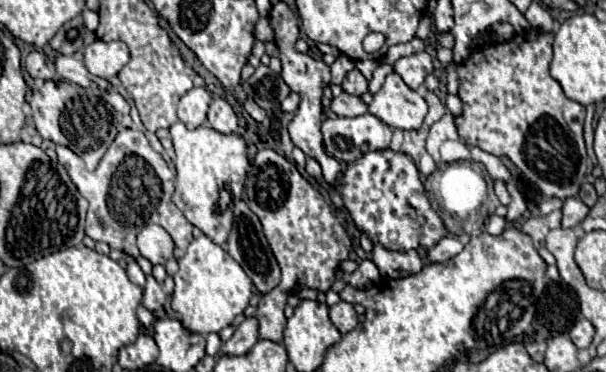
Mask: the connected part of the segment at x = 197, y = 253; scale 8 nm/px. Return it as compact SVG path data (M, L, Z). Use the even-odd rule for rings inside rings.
M200 235L188 245L186 255L178 263L180 269L174 275L176 287L172 293L172 309L178 313L188 333L218 333L228 327L236 315L244 313L252 297L252 281L220 245Z

